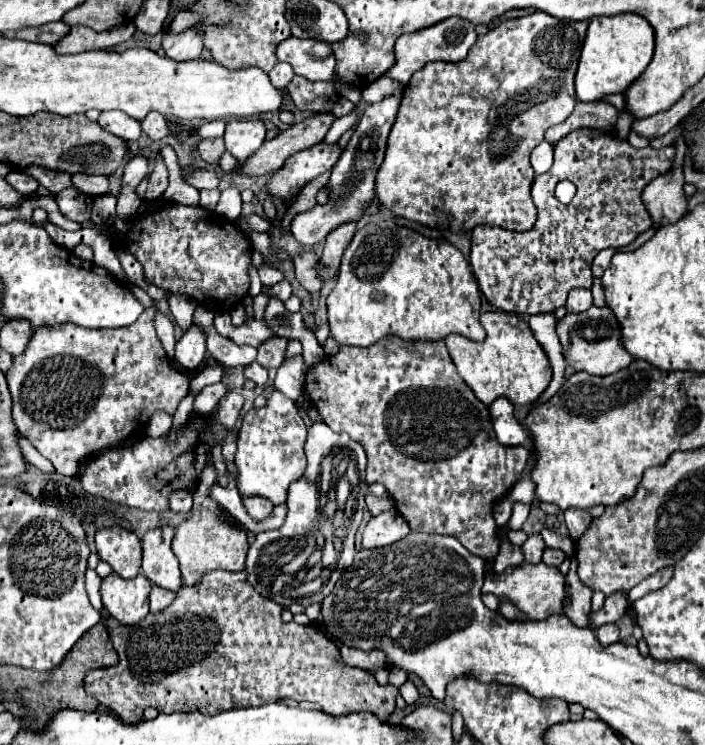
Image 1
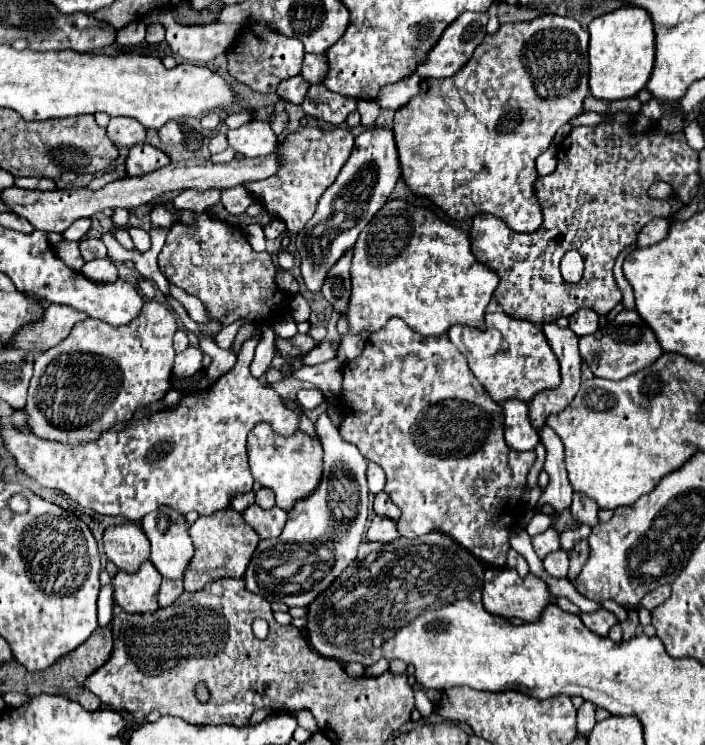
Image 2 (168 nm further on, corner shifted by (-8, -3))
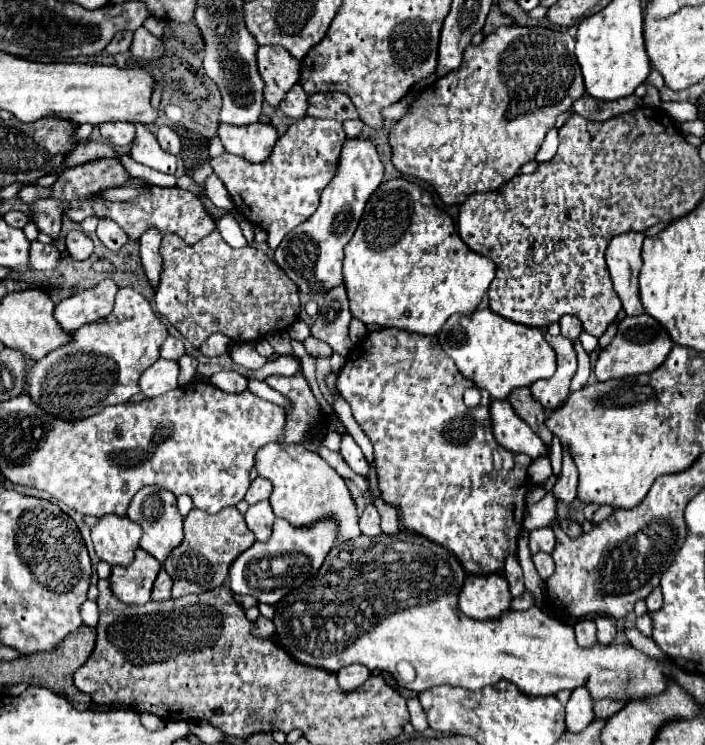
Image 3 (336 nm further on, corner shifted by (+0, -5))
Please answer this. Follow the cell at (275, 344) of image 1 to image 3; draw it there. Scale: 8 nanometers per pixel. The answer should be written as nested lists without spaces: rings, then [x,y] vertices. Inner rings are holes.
[[[309,337],[303,345],[305,345],[305,349],[307,349],[313,357],[317,357],[317,359],[321,359],[321,357],[331,357],[331,353],[333,353],[333,349],[331,349],[327,343],[323,343],[323,341],[315,339],[315,337]]]

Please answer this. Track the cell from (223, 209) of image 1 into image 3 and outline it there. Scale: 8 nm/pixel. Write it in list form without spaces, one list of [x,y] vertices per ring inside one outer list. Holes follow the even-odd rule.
[[[215,173],[205,179],[205,195],[207,195],[207,197],[211,199],[211,203],[213,203],[215,207],[219,207],[219,209],[225,209],[225,211],[233,209],[233,201],[231,201],[231,197],[229,197],[229,193],[227,193],[223,181],[221,181]]]

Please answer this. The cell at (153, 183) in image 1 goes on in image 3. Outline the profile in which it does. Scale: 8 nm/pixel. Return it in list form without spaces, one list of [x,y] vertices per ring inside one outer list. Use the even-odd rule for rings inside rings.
[[[149,229],[141,237],[141,265],[143,265],[143,271],[145,271],[151,287],[159,285],[161,271],[163,271],[163,259],[159,255],[159,243],[161,243],[161,235],[155,229]]]

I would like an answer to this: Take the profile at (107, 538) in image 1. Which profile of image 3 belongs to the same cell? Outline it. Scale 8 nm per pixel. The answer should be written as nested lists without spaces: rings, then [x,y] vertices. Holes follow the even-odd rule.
[[[109,513],[93,525],[91,539],[95,553],[103,561],[109,565],[129,565],[135,549],[139,547],[141,525],[131,521],[127,515],[115,517],[115,513]]]

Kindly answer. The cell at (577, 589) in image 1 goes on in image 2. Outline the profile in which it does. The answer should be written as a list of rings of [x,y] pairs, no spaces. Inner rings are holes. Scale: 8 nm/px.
[[[581,541],[581,543],[577,543],[575,545],[575,549],[571,551],[571,567],[569,567],[569,581],[575,581],[577,579],[577,575],[579,575],[579,571],[583,569],[583,565],[585,565],[585,561],[587,561],[587,557],[589,557],[589,545],[587,545],[587,541]]]

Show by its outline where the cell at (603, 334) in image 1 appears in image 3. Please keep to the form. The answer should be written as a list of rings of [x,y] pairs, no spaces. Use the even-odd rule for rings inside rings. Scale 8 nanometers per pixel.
[[[643,313],[637,317],[625,317],[619,323],[619,333],[611,341],[611,345],[601,351],[593,371],[599,381],[651,373],[651,369],[657,369],[667,359],[667,353],[671,353],[673,347],[675,343],[671,343],[671,337],[667,337],[667,329],[659,327],[659,323],[651,315]]]

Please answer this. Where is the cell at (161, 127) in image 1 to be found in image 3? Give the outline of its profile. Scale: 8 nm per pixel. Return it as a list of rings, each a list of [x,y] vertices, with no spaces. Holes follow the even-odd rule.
[[[163,125],[163,127],[157,129],[157,141],[171,155],[177,155],[181,151],[181,139],[179,139],[179,135],[171,127],[167,127],[167,125]]]

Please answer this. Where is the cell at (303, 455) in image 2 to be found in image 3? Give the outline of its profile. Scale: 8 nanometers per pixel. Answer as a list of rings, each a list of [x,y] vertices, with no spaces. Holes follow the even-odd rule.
[[[269,443],[259,449],[255,457],[255,467],[261,477],[273,483],[273,493],[269,501],[277,517],[287,519],[295,527],[311,527],[321,519],[333,519],[337,523],[339,543],[361,535],[359,513],[343,477],[329,463],[325,463],[319,453],[307,451],[303,445]]]

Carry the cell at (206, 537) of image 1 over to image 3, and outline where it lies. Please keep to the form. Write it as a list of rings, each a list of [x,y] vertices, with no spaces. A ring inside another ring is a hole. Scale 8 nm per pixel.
[[[231,507],[221,509],[219,513],[203,513],[201,509],[191,509],[185,517],[185,537],[179,547],[175,547],[167,561],[163,563],[165,571],[173,579],[173,597],[183,597],[189,593],[205,593],[217,589],[225,583],[227,573],[235,557],[249,549],[255,541],[255,535],[249,531],[243,515]]]

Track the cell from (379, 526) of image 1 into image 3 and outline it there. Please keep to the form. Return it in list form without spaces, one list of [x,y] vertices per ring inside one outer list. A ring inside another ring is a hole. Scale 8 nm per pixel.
[[[369,503],[361,515],[361,533],[363,535],[369,535],[369,537],[375,537],[381,533],[381,527],[379,527],[379,511],[373,503]]]

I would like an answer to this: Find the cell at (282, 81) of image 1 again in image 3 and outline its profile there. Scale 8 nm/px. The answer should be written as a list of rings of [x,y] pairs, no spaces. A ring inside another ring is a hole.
[[[295,85],[287,93],[287,97],[281,101],[279,109],[291,119],[303,119],[307,115],[307,95],[305,95],[305,91],[299,85]]]

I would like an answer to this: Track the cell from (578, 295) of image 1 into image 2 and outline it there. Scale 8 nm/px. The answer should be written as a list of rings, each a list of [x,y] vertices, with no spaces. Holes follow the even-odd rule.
[[[579,309],[575,311],[575,315],[569,317],[569,327],[581,337],[581,335],[589,335],[599,327],[599,315],[595,315],[595,311],[591,309]]]

